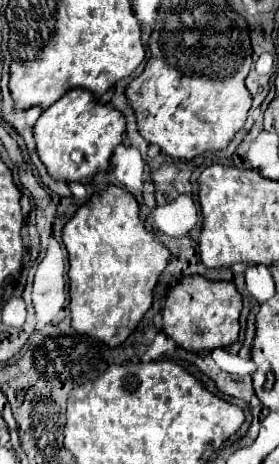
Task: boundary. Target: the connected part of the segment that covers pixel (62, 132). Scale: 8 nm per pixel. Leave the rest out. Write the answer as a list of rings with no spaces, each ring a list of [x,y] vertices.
[[[71,89],[52,109],[46,109],[34,125],[36,149],[48,173],[64,181],[80,181],[108,169],[116,145],[126,133],[124,115],[112,105],[100,103],[86,89]]]

